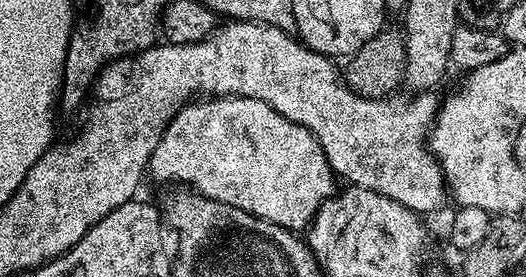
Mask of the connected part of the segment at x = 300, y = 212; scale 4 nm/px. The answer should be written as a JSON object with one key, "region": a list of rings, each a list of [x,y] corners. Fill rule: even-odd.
{"region":[[[242,96],[197,98],[180,108],[155,146],[147,172],[157,180],[174,180],[177,186],[188,186],[201,196],[227,202],[227,206],[247,210],[290,230],[308,229],[315,214],[335,192],[334,170],[317,139],[303,126],[267,106],[267,102]]]}

